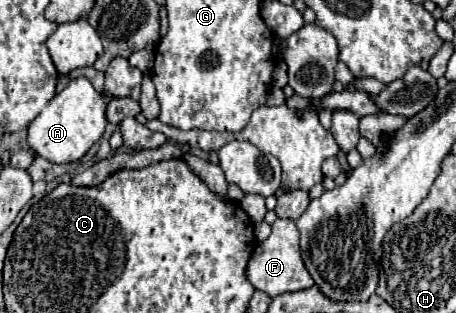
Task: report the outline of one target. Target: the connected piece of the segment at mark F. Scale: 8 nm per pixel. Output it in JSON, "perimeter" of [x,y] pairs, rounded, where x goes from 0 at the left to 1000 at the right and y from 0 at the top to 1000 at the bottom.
{"perimeter":[[[607,700],[599,712],[599,738],[594,751],[568,776],[542,840],[542,898],[586,936],[590,949],[607,949],[621,936],[643,936],[643,930],[664,930],[691,911],[686,885],[678,879],[678,866],[669,859],[664,834],[660,834],[660,808],[656,808],[656,738],[647,725],[647,706],[638,700]]]}

